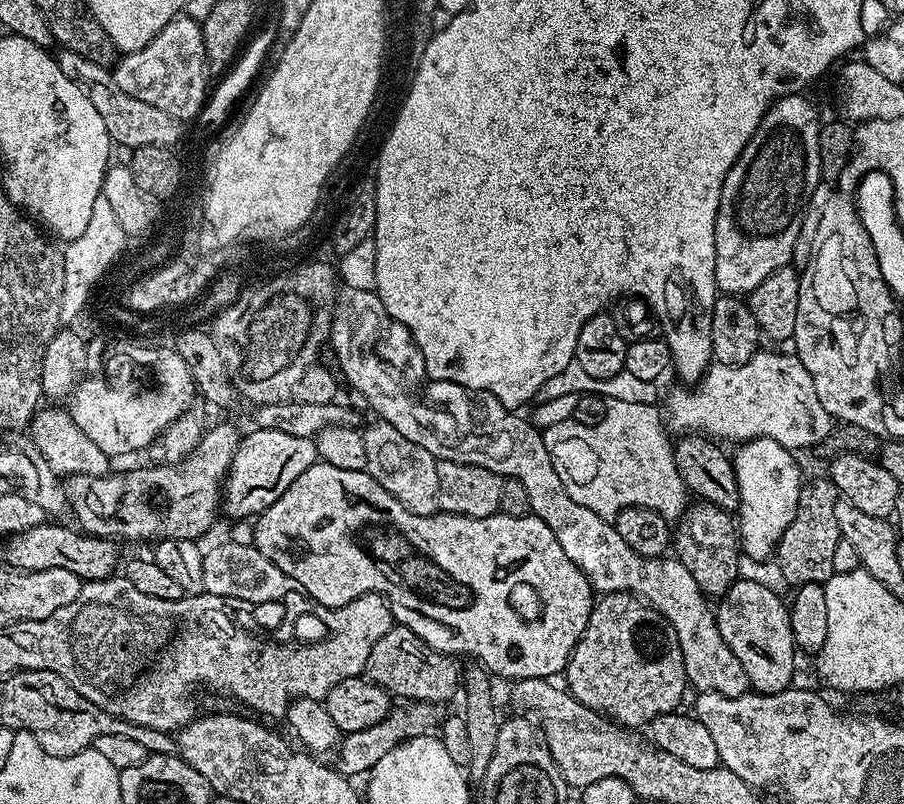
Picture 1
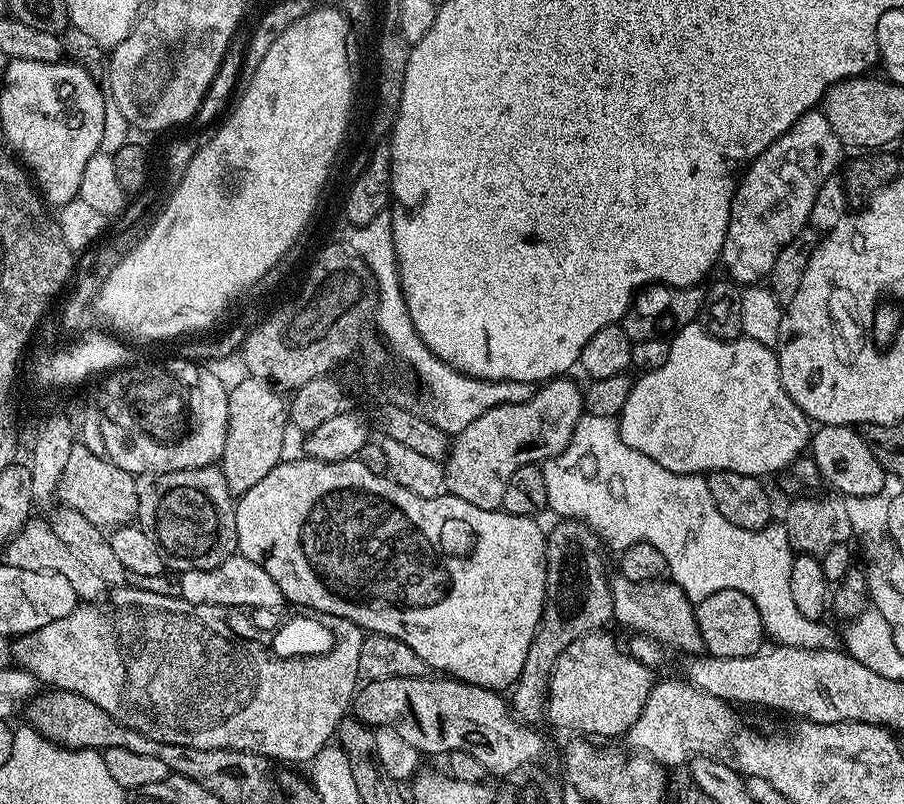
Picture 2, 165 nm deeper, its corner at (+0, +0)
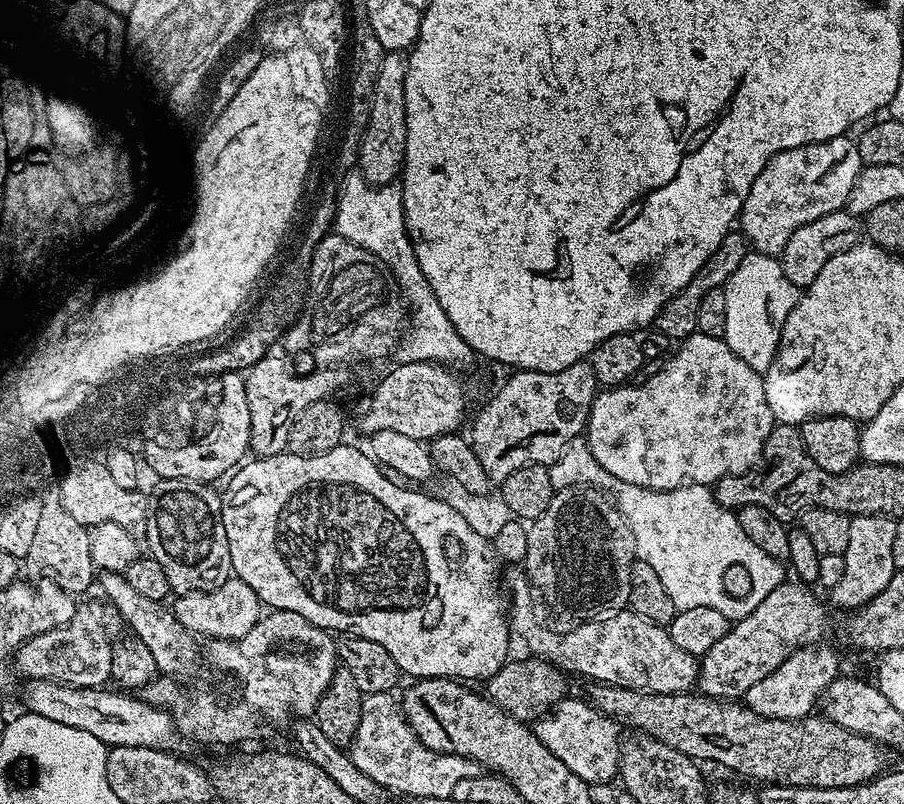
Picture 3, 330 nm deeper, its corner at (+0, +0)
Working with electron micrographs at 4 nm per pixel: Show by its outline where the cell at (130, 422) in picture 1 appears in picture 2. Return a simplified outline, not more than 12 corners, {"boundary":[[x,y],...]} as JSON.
{"boundary":[[201,371],[195,431],[176,448],[108,426],[105,455],[134,476],[224,455],[229,385]]}

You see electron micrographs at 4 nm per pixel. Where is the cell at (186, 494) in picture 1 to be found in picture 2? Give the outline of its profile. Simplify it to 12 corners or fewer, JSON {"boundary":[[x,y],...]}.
{"boundary":[[251,374],[228,390],[218,467],[236,498],[285,455],[289,401]]}

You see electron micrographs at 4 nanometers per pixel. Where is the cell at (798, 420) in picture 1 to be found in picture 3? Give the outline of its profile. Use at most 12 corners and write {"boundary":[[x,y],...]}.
{"boundary":[[723,338],[597,391],[613,481],[669,492],[751,472],[764,377]]}

